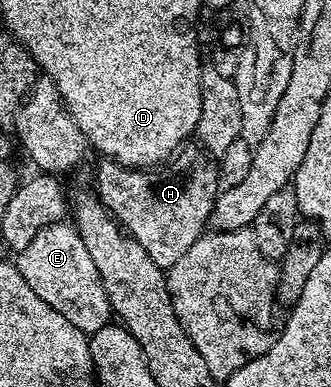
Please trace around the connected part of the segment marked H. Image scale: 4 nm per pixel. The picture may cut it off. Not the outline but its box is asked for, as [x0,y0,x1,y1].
[94,144,218,271]

